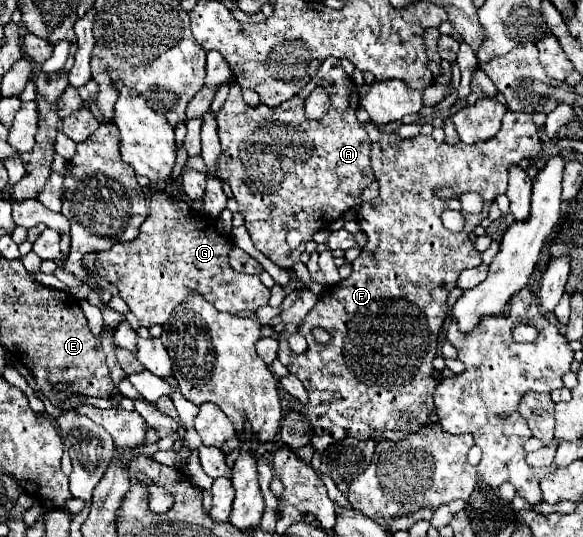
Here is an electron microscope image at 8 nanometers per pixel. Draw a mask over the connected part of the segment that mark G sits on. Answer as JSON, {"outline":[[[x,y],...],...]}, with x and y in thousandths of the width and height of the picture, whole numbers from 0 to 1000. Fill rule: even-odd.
{"outline":[[[268,356],[257,371],[257,397],[254,408],[240,423],[240,438],[220,453],[202,453],[199,460],[185,467],[165,471],[165,497],[168,508],[196,527],[206,538],[206,553],[220,564],[226,583],[237,590],[244,609],[257,605],[281,605],[295,575],[322,553],[326,542],[346,546],[350,557],[357,557],[374,579],[388,583],[412,583],[412,579],[436,579],[443,572],[460,568],[463,538],[449,531],[443,512],[415,512],[401,508],[391,490],[391,471],[401,460],[398,445],[391,449],[384,438],[377,438],[360,412],[353,412],[346,400],[333,397],[322,378],[312,378],[312,393],[295,389],[292,363],[281,356]]]}

